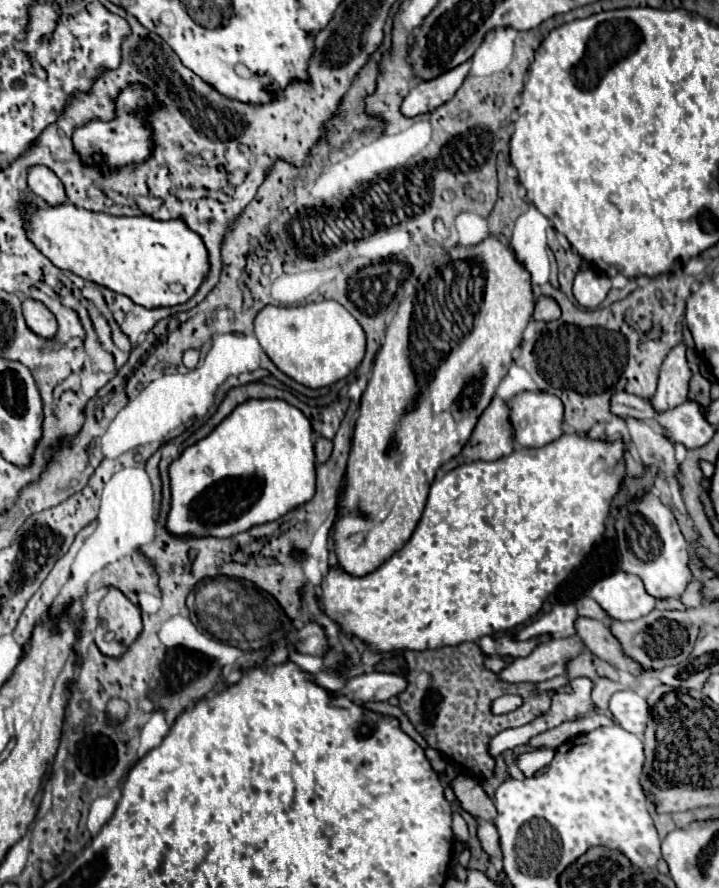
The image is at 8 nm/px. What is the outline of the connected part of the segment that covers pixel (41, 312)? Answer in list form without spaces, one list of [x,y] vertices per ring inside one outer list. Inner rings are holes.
[[[24,300],[22,308],[24,308],[26,324],[34,334],[38,334],[38,336],[42,336],[46,340],[56,338],[58,324],[56,324],[56,318],[54,318],[54,314],[50,310],[46,310],[42,304],[38,304],[34,300]]]

